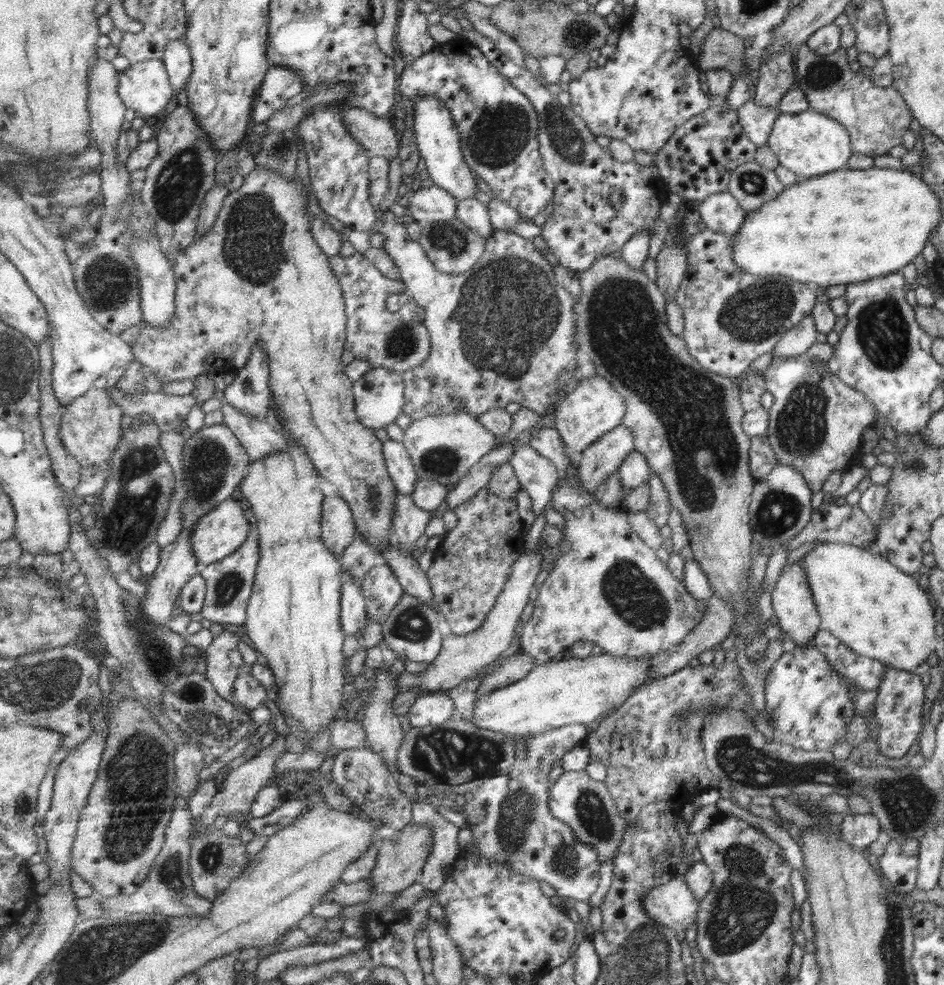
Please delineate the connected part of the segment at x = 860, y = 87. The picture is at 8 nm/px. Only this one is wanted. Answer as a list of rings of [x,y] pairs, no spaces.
[[[805,43],[800,44],[793,52],[794,74],[796,80],[794,88],[801,90],[808,106],[818,114],[828,116],[836,121],[848,133],[852,153],[874,158],[886,155],[893,146],[901,143],[902,135],[908,130],[912,120],[909,109],[901,96],[892,87],[873,85],[867,76],[851,71],[845,55],[845,48],[839,47],[835,52],[826,55],[815,54]]]

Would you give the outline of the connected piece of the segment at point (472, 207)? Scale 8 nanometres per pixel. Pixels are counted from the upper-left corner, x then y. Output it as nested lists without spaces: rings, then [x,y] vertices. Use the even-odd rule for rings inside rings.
[[[456,199],[457,217],[465,223],[469,230],[475,231],[483,238],[491,238],[495,226],[489,215],[489,208],[478,199]]]

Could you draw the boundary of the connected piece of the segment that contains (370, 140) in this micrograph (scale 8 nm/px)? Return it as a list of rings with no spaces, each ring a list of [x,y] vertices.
[[[347,110],[347,127],[372,156],[398,158],[401,142],[392,119],[379,118],[367,110]]]

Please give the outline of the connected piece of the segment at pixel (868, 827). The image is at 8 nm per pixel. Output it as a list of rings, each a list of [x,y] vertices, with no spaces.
[[[846,812],[842,814],[842,821],[837,829],[841,842],[858,851],[867,850],[869,845],[877,840],[880,832],[879,823],[871,813]]]

